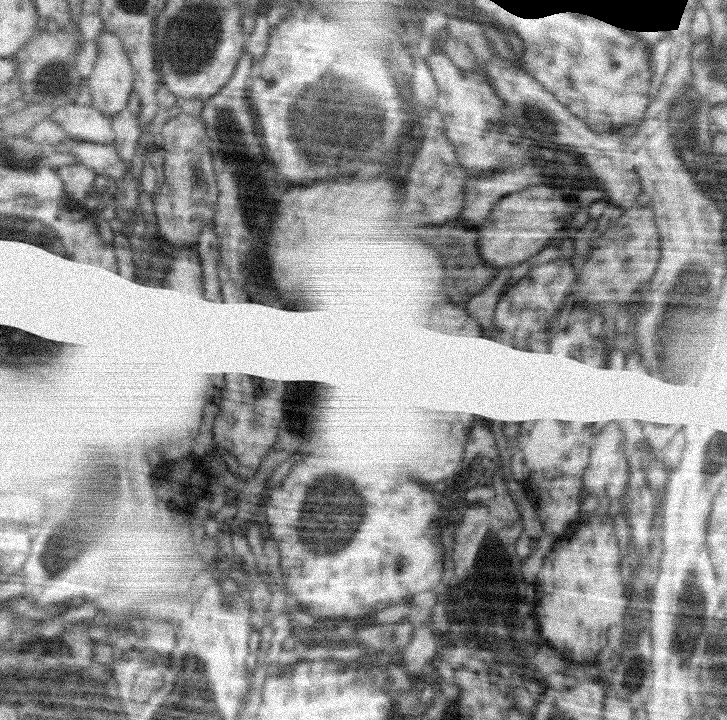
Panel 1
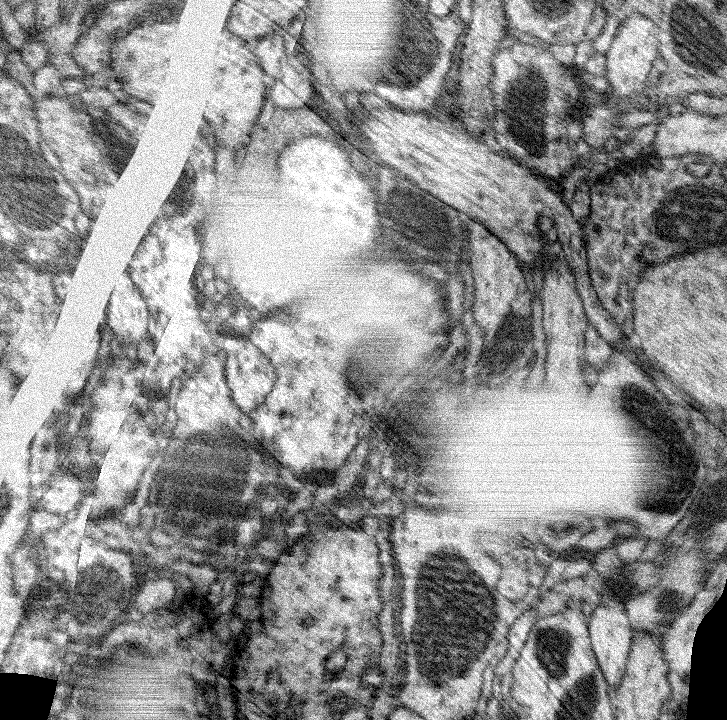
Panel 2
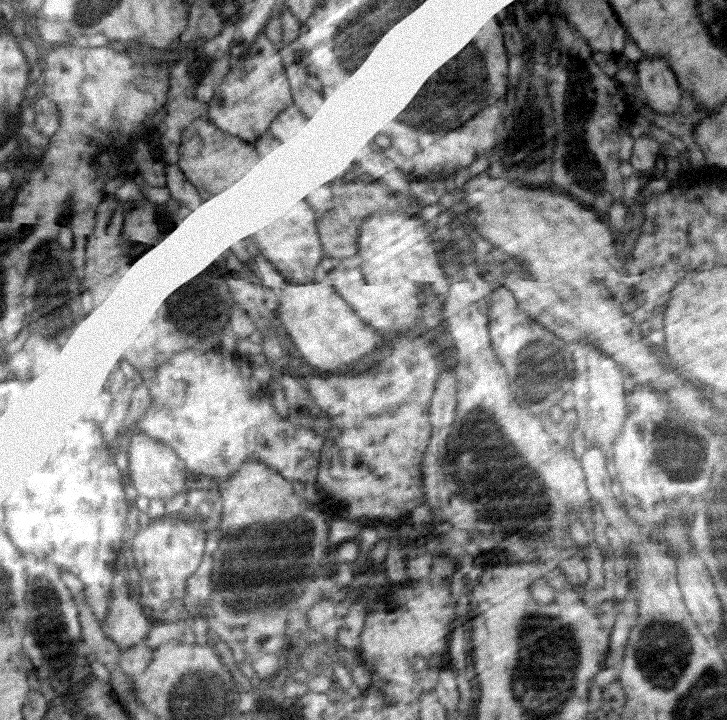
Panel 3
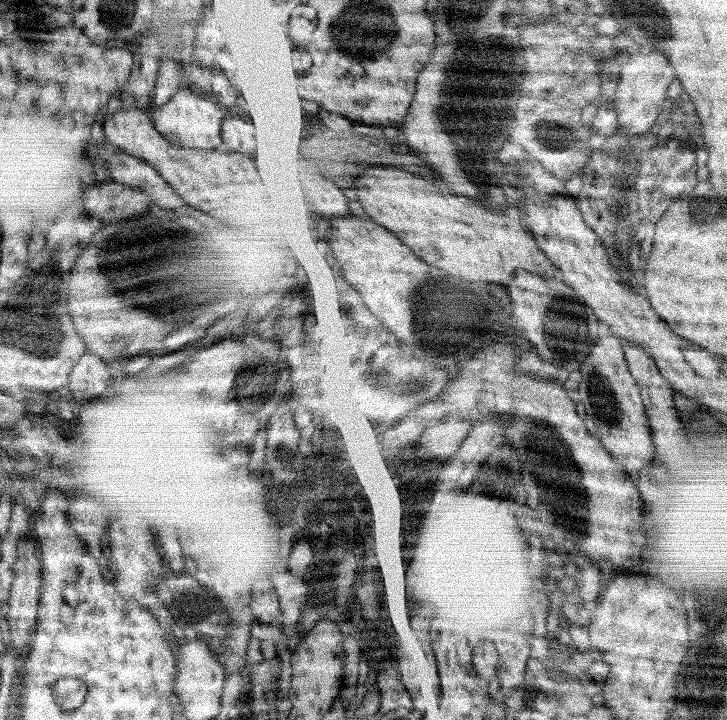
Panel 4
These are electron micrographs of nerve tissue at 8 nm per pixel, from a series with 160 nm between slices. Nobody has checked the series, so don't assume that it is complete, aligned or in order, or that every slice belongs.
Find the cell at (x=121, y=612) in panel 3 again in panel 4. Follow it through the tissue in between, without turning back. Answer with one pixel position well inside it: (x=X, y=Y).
(x=88, y=519)

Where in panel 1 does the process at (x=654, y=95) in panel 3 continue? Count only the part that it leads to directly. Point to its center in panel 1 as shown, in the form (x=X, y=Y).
(x=112, y=82)

